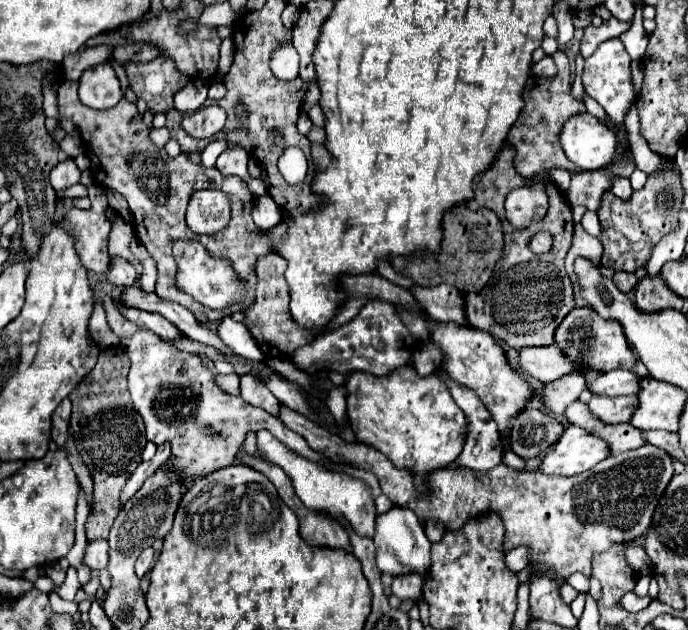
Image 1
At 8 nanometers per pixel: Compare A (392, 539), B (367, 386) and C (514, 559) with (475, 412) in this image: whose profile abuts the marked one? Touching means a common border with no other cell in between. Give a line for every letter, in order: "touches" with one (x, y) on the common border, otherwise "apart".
A: apart
B: touches (458, 407)
C: apart

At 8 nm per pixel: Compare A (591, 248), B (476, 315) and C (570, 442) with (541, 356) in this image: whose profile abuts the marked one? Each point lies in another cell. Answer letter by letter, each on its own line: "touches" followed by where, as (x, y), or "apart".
A: apart
B: touches (537, 346)
C: apart

